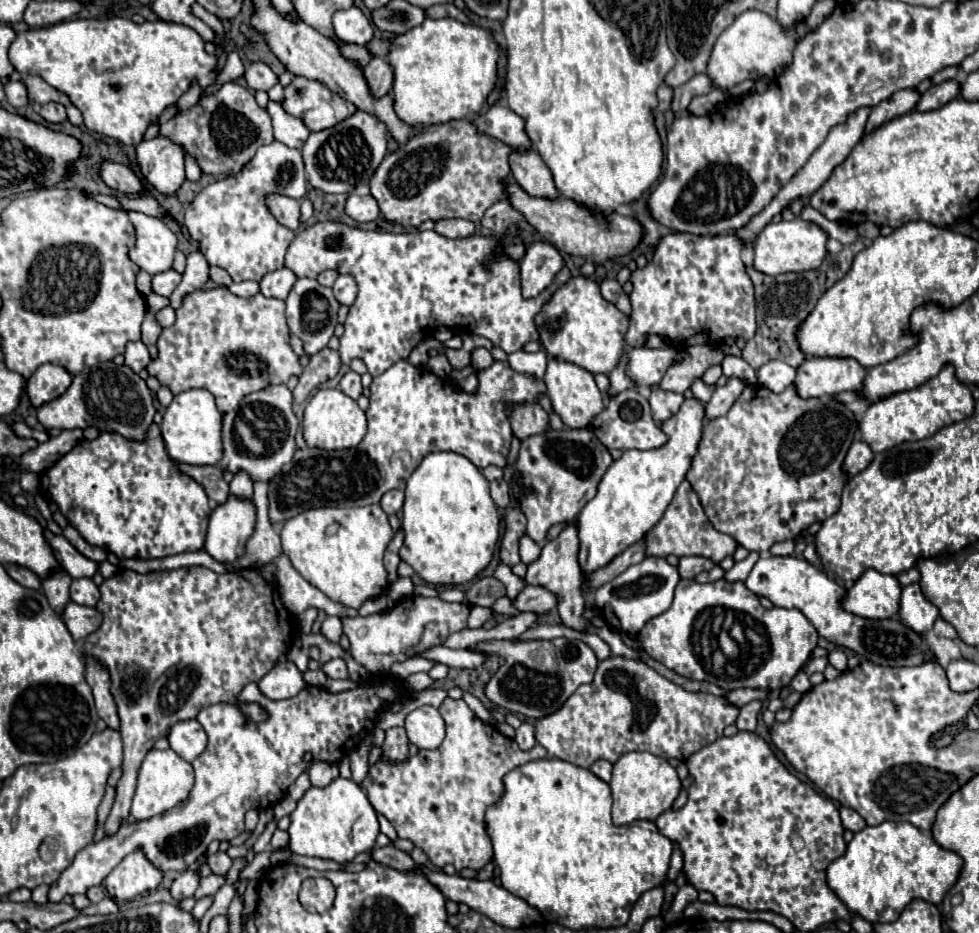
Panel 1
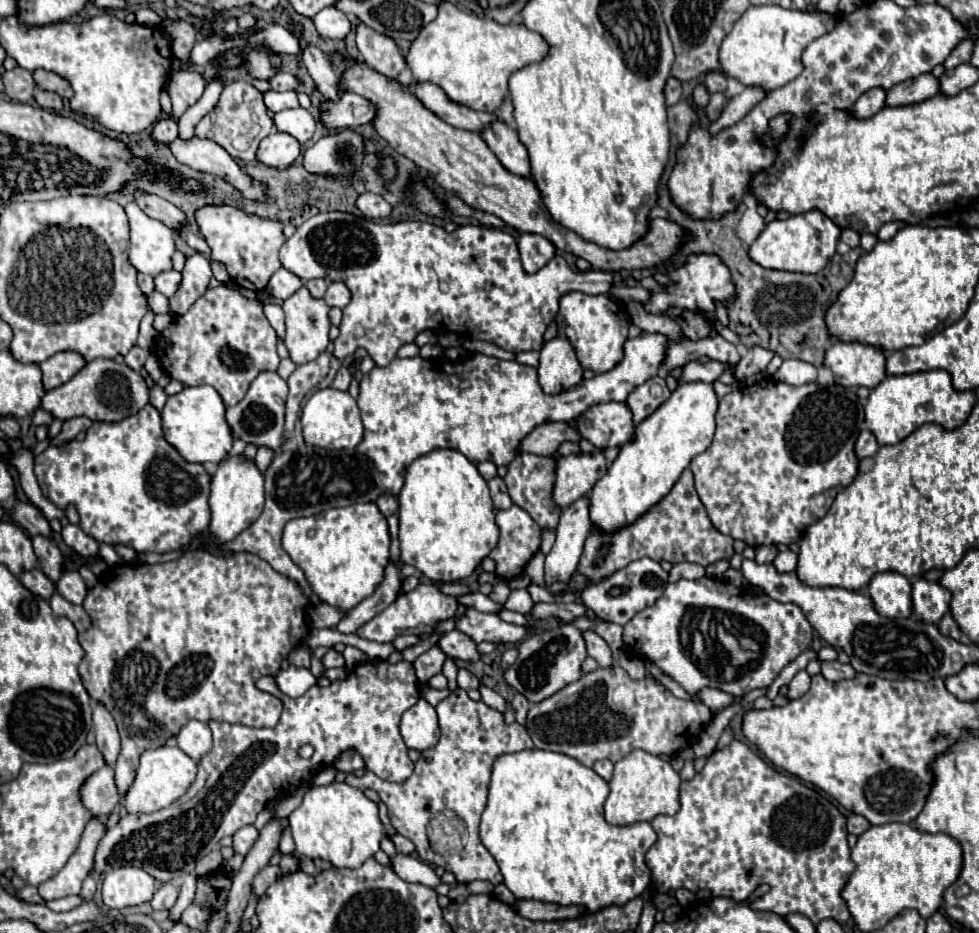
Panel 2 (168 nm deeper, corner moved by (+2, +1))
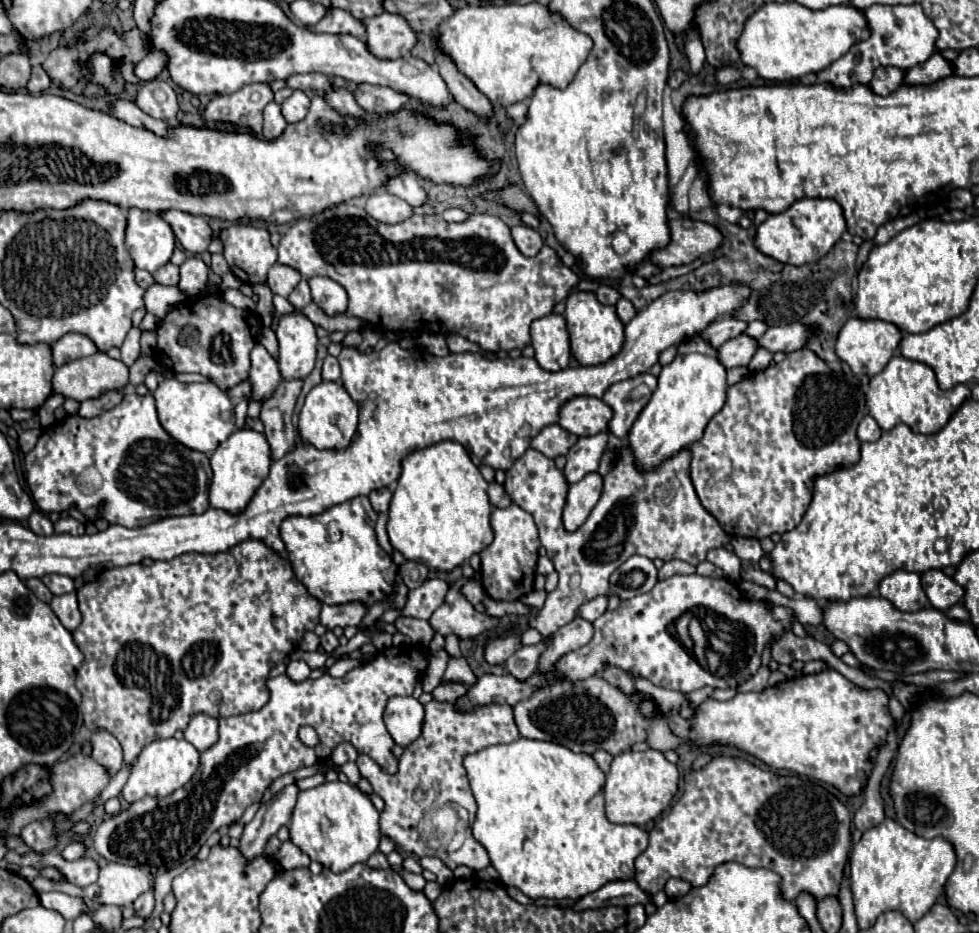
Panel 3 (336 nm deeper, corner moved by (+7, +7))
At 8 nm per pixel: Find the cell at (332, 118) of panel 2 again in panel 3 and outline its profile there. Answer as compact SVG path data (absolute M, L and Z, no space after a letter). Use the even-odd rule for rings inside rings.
M359 84L355 90L355 100L361 108L365 108L369 114L385 114L395 112L405 106L409 96L403 92L397 92L393 88L385 86L371 86L371 84Z

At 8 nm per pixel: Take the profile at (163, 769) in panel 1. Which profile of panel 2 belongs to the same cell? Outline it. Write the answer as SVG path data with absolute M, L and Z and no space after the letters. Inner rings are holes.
M160 746L156 750L146 750L140 756L140 766L136 772L136 780L130 786L126 798L124 798L124 808L130 814L140 814L140 812L156 812L160 808L170 806L176 802L180 796L186 794L188 786L196 778L196 762L186 756L178 746Z

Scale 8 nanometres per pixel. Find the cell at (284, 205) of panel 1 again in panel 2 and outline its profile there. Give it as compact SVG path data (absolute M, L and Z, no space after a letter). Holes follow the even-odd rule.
M176 138L168 148L174 152L178 162L182 162L194 170L208 172L216 178L222 178L224 182L232 184L238 192L242 192L242 196L246 200L252 200L252 202L266 202L268 200L266 184L248 176L230 158L230 154L226 150L222 150L222 146L218 146L216 142L198 140L198 138L182 142L180 138Z

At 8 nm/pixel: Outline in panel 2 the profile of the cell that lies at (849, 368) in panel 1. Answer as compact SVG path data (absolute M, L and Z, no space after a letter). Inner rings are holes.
M834 342L826 350L824 366L832 370L834 382L846 388L876 388L884 378L884 352L858 342Z

